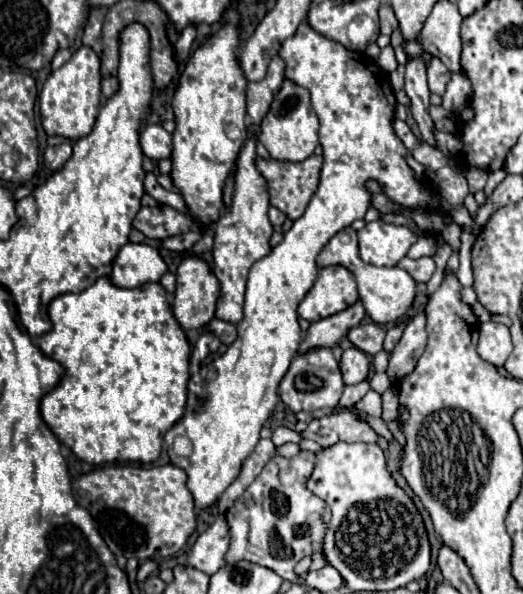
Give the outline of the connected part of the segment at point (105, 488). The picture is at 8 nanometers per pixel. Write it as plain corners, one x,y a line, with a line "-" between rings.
175,464
167,466
107,466
93,470
91,474
85,474
73,482
73,494
77,502
89,510
93,516
99,534
103,536
109,550
125,558
137,558
139,562
151,560
151,558
167,558
177,554
189,536
197,528
197,508
193,502
191,492
187,490
187,474
183,468
177,468

